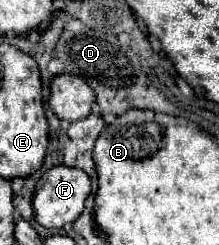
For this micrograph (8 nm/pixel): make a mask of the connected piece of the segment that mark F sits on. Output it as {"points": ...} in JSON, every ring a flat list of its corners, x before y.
{"points":[[55,165,51,167,39,181,37,193,33,197,33,211,35,211,35,221,41,227,47,229,59,229,63,225,73,223,81,213,83,213,83,203,87,195,91,193,91,179,77,167,67,167,67,165]]}

